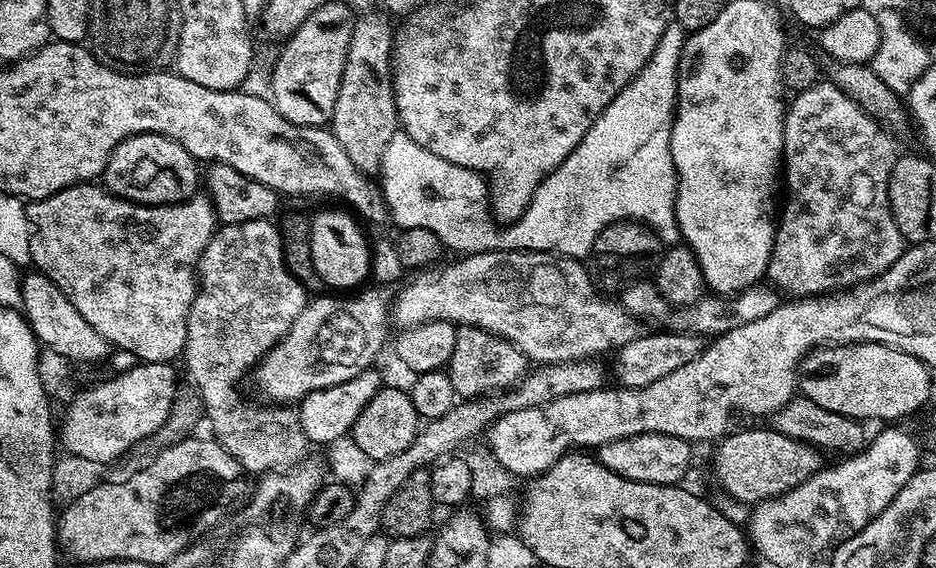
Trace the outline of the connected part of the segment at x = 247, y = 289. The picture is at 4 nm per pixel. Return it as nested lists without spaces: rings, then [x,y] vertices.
[[[271,219],[217,227],[212,241],[200,256],[198,287],[188,315],[182,365],[188,371],[187,379],[202,396],[204,415],[207,423],[212,423],[211,435],[243,466],[245,473],[287,470],[297,467],[309,455],[310,445],[295,407],[265,406],[260,402],[247,404],[236,389],[236,383],[243,376],[245,379],[262,357],[288,333],[290,326],[294,326],[294,318],[302,314],[305,303],[306,289],[286,266],[280,230]]]

